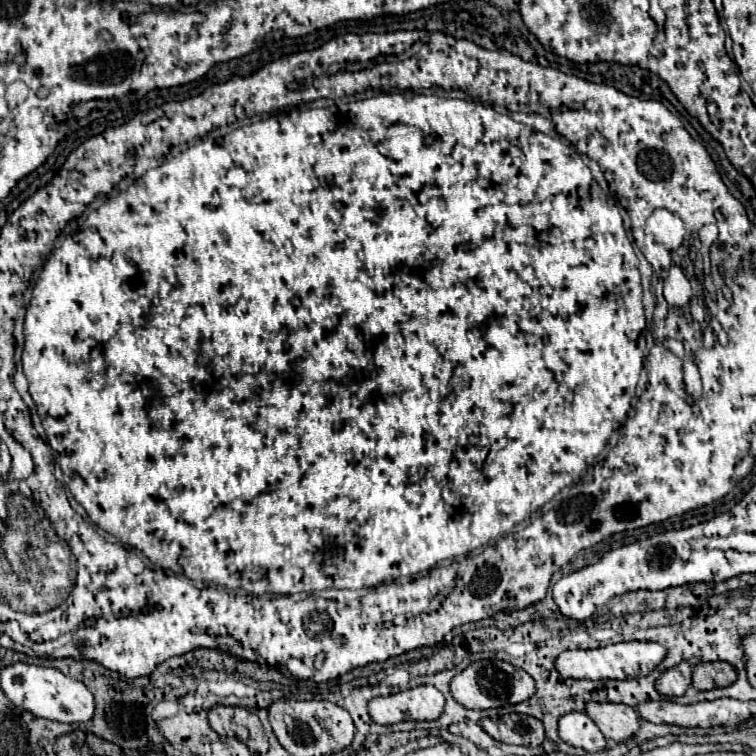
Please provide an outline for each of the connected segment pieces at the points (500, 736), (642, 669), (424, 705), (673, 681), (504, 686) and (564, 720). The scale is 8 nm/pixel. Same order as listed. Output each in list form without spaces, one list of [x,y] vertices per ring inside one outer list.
[[[503,714],[497,718],[481,718],[479,726],[495,740],[505,744],[539,746],[545,738],[543,722],[527,714]]]
[[[617,642],[607,644],[601,648],[591,650],[565,650],[557,656],[555,668],[565,678],[589,678],[589,680],[623,680],[623,678],[637,678],[651,672],[663,660],[663,646],[655,642]]]
[[[417,686],[389,696],[369,700],[369,716],[377,724],[395,724],[401,720],[435,720],[443,712],[445,698],[435,686]]]
[[[679,662],[675,668],[661,672],[655,682],[655,690],[663,696],[681,696],[685,694],[687,686],[691,684],[691,666],[689,662]]]
[[[475,660],[463,672],[451,680],[453,698],[465,708],[485,710],[527,700],[535,692],[535,682],[525,670],[517,670],[513,664],[503,660]]]
[[[567,712],[559,718],[559,738],[587,752],[597,752],[607,746],[605,736],[585,712]]]

